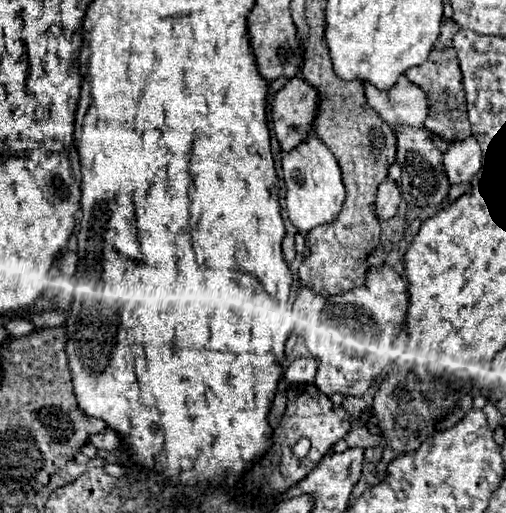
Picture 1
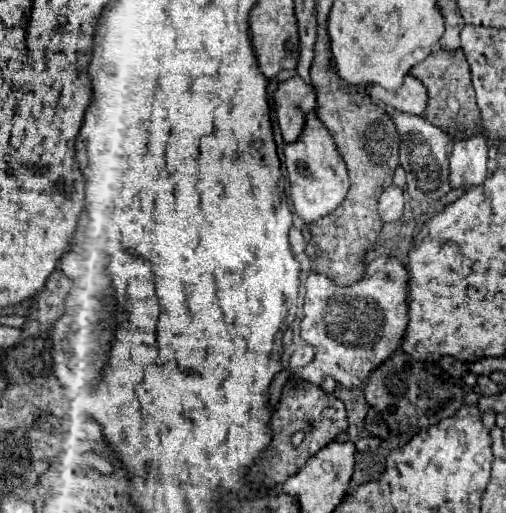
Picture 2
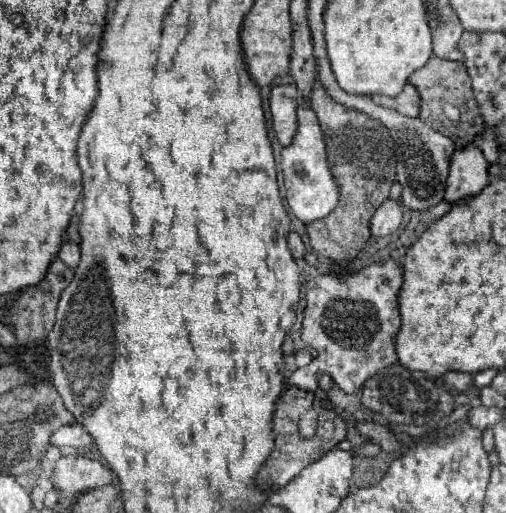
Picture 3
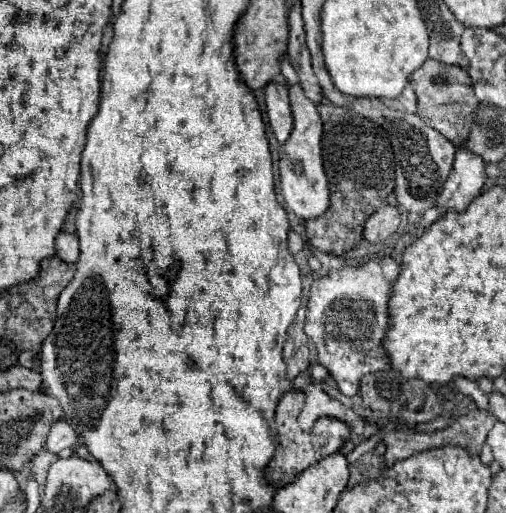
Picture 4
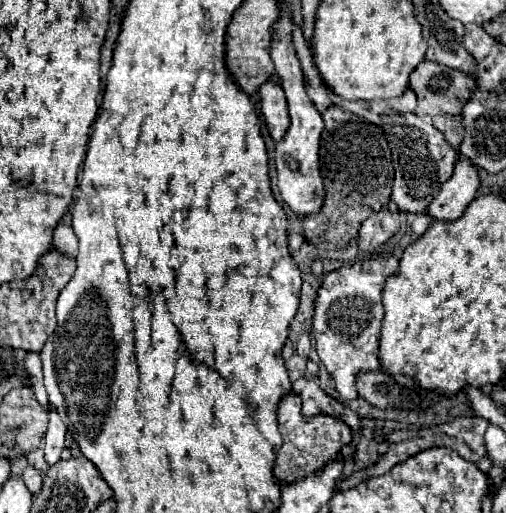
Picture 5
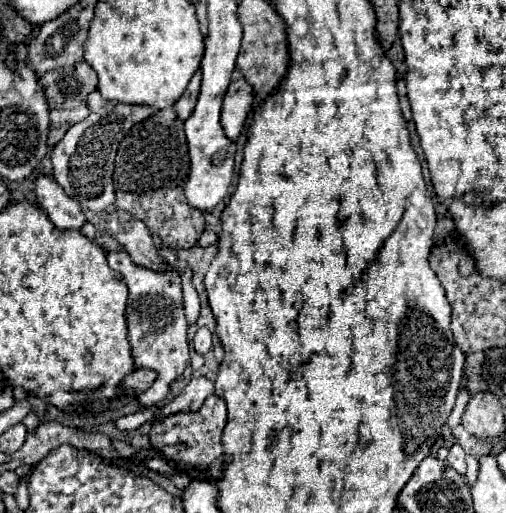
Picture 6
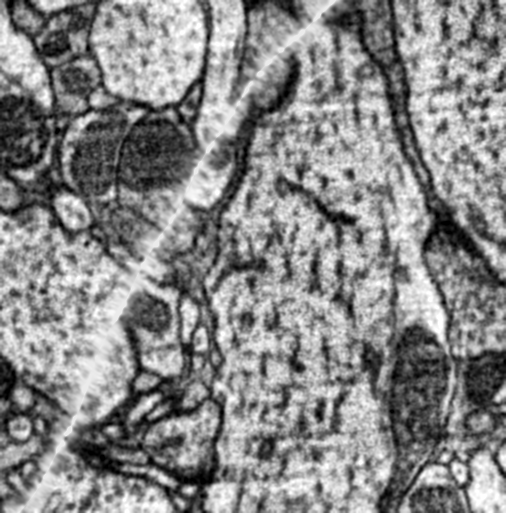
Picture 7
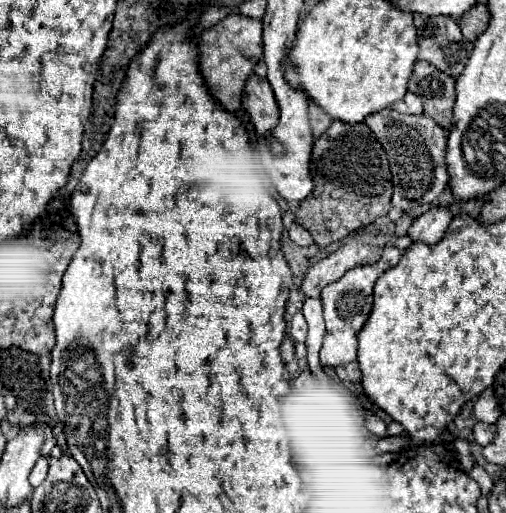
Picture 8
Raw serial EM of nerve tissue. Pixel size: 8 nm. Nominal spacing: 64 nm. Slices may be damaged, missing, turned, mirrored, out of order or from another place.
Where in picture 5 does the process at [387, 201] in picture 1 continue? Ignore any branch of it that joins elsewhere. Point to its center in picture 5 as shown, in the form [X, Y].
[379, 228]

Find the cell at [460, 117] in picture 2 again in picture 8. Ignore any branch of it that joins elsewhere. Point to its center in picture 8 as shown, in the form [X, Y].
[436, 88]

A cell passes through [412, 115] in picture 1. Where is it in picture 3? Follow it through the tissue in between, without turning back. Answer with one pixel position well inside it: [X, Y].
[408, 104]

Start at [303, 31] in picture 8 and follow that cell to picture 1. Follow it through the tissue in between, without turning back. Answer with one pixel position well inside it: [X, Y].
[386, 4]

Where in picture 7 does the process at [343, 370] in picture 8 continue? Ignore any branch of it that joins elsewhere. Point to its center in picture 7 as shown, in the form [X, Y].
[143, 383]

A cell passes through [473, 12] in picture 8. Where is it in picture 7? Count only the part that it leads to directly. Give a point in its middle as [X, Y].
[25, 19]

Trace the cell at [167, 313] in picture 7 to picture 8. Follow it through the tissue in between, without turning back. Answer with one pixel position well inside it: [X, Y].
[348, 304]

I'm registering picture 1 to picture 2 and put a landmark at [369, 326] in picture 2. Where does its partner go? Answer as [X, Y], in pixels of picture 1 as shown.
[361, 334]

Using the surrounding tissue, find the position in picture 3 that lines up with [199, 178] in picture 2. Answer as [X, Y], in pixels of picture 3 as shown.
[198, 184]

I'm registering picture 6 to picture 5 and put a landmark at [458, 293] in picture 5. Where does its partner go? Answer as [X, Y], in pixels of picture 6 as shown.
[47, 293]

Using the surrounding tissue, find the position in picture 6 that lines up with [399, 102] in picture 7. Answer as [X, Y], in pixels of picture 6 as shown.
[403, 96]

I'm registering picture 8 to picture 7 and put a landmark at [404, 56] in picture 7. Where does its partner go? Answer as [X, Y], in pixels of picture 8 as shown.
[97, 50]

